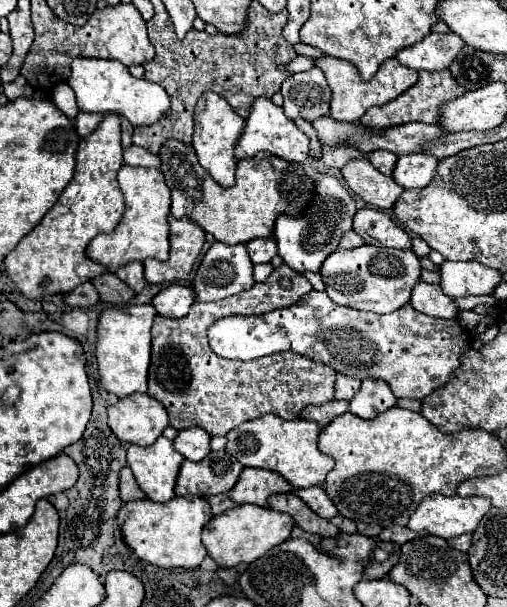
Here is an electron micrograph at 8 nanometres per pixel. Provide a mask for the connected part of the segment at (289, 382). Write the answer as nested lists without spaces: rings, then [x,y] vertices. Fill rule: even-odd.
[[[280,265],[278,269],[272,271],[272,275],[264,283],[254,283],[254,287],[232,295],[222,301],[214,303],[194,303],[190,313],[182,319],[166,319],[156,315],[154,325],[152,325],[152,359],[150,359],[150,371],[148,371],[148,395],[160,401],[170,417],[170,425],[178,431],[186,427],[202,427],[210,437],[226,435],[230,429],[236,425],[262,417],[266,413],[274,413],[282,419],[296,419],[300,411],[308,405],[316,403],[328,403],[334,399],[334,383],[336,383],[336,371],[332,367],[326,367],[322,363],[316,363],[308,357],[296,355],[292,351],[286,353],[274,353],[268,357],[260,357],[254,361],[234,361],[234,359],[222,359],[218,357],[206,339],[208,327],[224,315],[238,315],[238,313],[268,313],[280,307],[290,307],[298,299],[302,299],[308,291],[312,291],[310,281],[304,275],[294,273],[288,265]],[[280,279],[290,279],[290,287],[284,289],[280,285]]]

